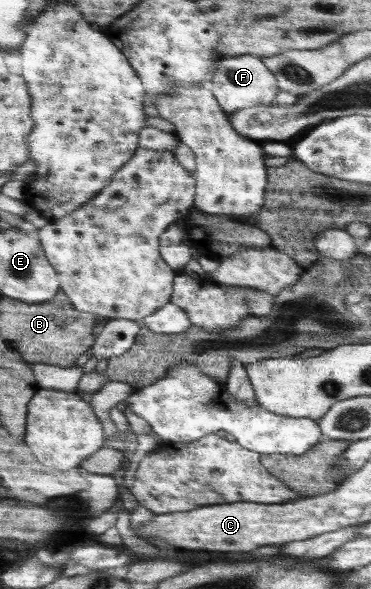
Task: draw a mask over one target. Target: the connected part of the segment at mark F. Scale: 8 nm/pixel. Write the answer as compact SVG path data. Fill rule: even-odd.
M252 54L220 57L209 82L218 105L228 114L258 104L273 105L274 97L280 90L276 85L276 76L264 66L262 58Z

